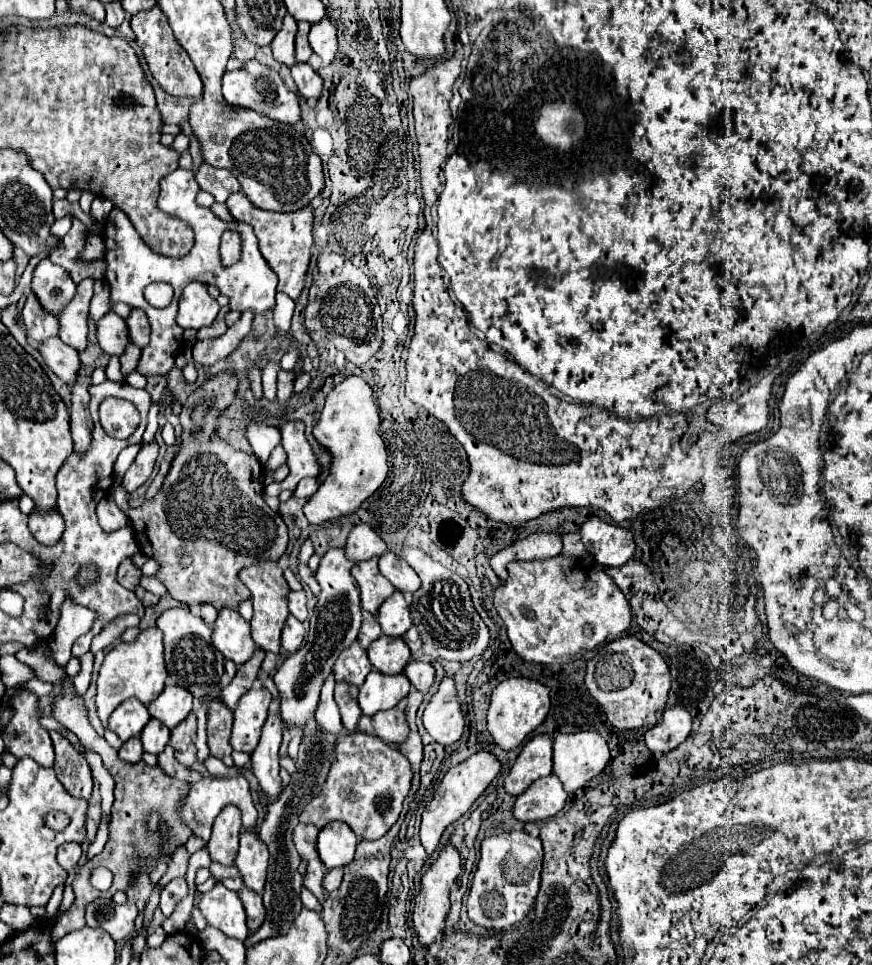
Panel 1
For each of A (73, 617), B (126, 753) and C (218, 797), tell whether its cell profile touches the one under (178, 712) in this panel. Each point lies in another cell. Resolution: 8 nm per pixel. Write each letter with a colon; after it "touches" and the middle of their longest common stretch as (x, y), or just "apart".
A: apart
B: apart
C: apart

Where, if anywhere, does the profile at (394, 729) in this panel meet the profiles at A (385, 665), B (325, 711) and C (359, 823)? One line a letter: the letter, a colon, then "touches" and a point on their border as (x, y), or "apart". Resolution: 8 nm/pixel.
A: apart
B: apart
C: touches (385, 741)

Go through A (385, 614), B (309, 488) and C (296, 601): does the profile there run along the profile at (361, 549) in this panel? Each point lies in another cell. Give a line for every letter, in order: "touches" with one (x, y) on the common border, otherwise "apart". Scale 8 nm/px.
A: apart
B: apart
C: apart

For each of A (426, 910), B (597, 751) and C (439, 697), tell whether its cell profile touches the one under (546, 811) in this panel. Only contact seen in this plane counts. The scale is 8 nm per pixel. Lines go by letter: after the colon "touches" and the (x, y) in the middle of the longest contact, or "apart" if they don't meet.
A: apart
B: touches (561, 783)
C: apart

